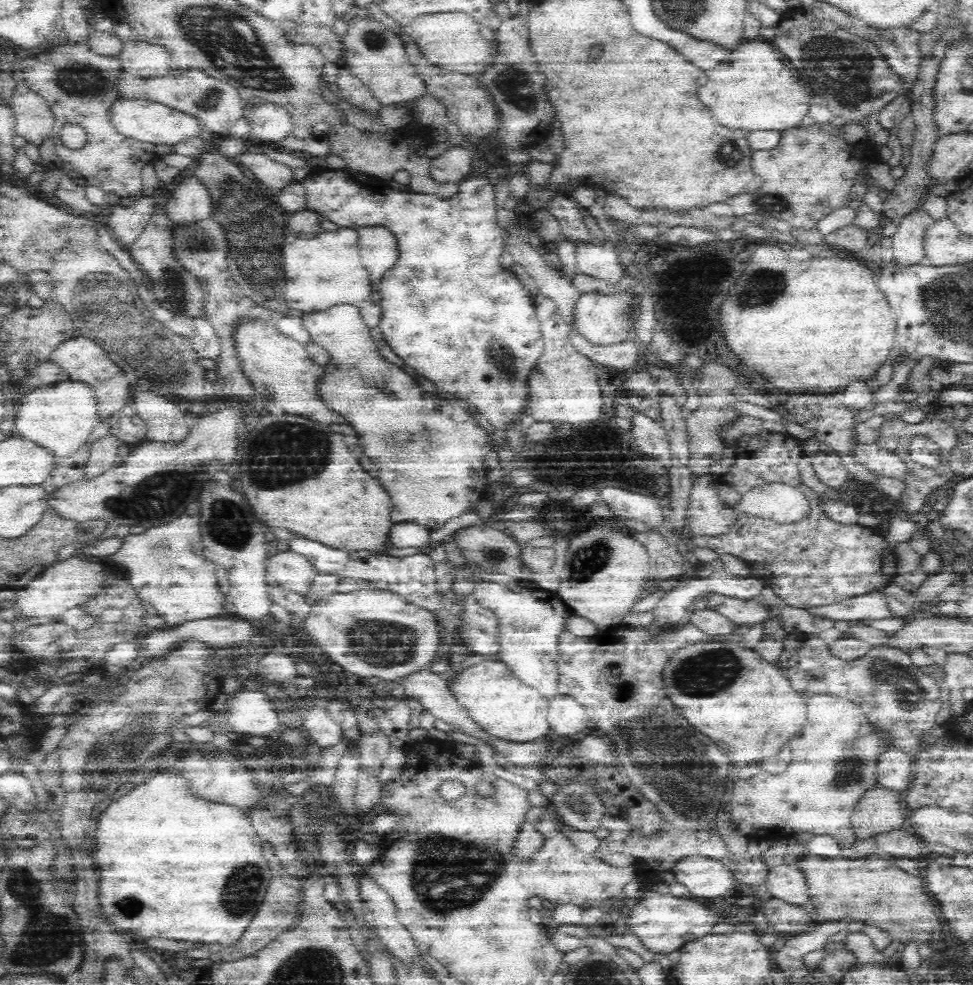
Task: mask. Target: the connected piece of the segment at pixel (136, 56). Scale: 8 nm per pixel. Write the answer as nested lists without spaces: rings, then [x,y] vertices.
[[[129,40],[123,43],[117,57],[122,70],[141,79],[162,78],[169,74],[170,53],[163,46]]]

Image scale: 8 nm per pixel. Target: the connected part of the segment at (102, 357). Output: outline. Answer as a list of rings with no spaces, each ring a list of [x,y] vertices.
[[[72,336],[58,345],[50,360],[58,365],[72,382],[88,384],[94,390],[98,422],[106,422],[129,402],[131,385],[126,381],[121,368],[114,364],[101,346],[92,339]]]

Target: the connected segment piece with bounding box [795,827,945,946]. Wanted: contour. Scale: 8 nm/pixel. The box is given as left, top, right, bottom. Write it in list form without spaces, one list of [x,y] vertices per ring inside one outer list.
[[[908,827],[882,832],[882,834],[873,835],[872,839],[876,844],[876,852],[862,858],[845,858],[841,854],[837,857],[828,858],[812,856],[809,852],[798,854],[795,865],[807,880],[807,891],[810,902],[815,908],[815,916],[819,921],[853,916],[855,921],[861,921],[866,925],[881,926],[884,930],[890,932],[889,935],[894,941],[894,945],[899,946],[904,945],[900,942],[905,943],[910,938],[915,938],[918,942],[930,943],[940,940],[945,925],[938,911],[934,910],[934,906],[930,902],[924,878],[922,876],[912,876],[912,874],[900,870],[900,868],[891,864],[888,858],[921,859],[925,854],[922,840],[911,832]]]

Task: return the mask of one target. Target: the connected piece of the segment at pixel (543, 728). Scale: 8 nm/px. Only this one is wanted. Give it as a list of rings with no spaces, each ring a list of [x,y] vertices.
[[[485,659],[450,675],[447,684],[450,693],[466,709],[471,721],[489,736],[523,743],[542,740],[550,732],[546,722],[548,702],[538,694],[538,690],[522,684],[506,663]]]

